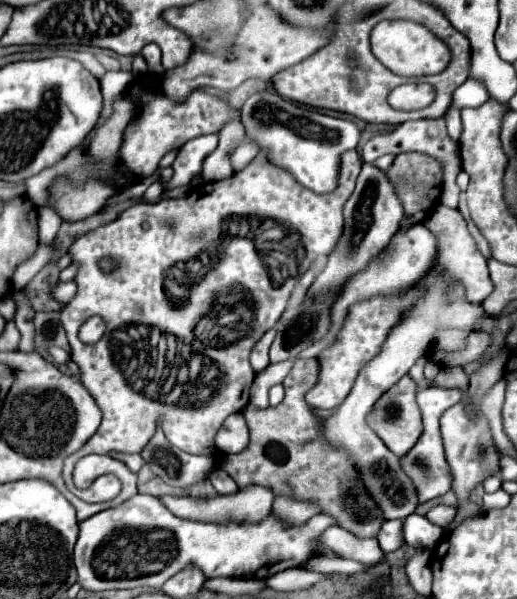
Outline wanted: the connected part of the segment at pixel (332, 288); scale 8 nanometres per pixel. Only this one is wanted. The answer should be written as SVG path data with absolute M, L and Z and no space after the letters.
M363 164L363 170L361 170L361 174L357 178L355 192L351 194L351 198L345 204L345 232L339 238L335 252L329 256L327 266L315 278L315 282L307 290L305 298L301 302L297 302L297 304L289 306L283 312L283 316L279 318L279 322L277 322L277 336L275 336L275 340L271 344L271 350L269 350L269 362L271 364L283 362L283 360L293 360L311 340L315 340L315 338L319 338L321 334L327 332L327 328L329 328L329 308L331 308L331 302L335 300L337 290L347 282L347 278L351 278L353 274L357 274L359 270L363 270L387 246L387 242L391 240L391 236L399 230L401 218L403 218L403 206L399 206L399 196L395 194L395 186L391 186L387 182L387 174L383 170L379 170L375 164Z

